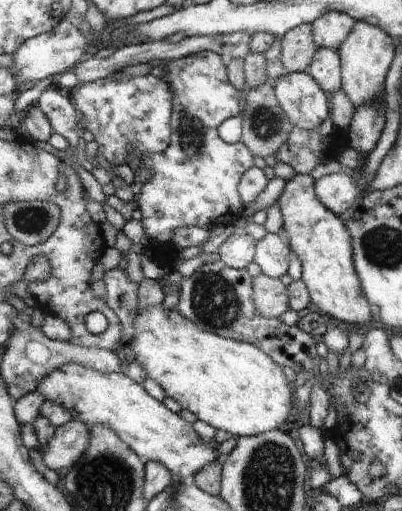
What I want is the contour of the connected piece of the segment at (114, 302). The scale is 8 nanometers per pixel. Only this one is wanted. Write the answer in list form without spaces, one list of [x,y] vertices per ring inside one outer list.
[[[115,267],[106,272],[102,278],[107,294],[104,302],[115,311],[123,328],[121,349],[124,350],[125,359],[131,363],[136,360],[132,339],[134,330],[134,311],[138,308],[138,286],[127,278],[124,270]]]

